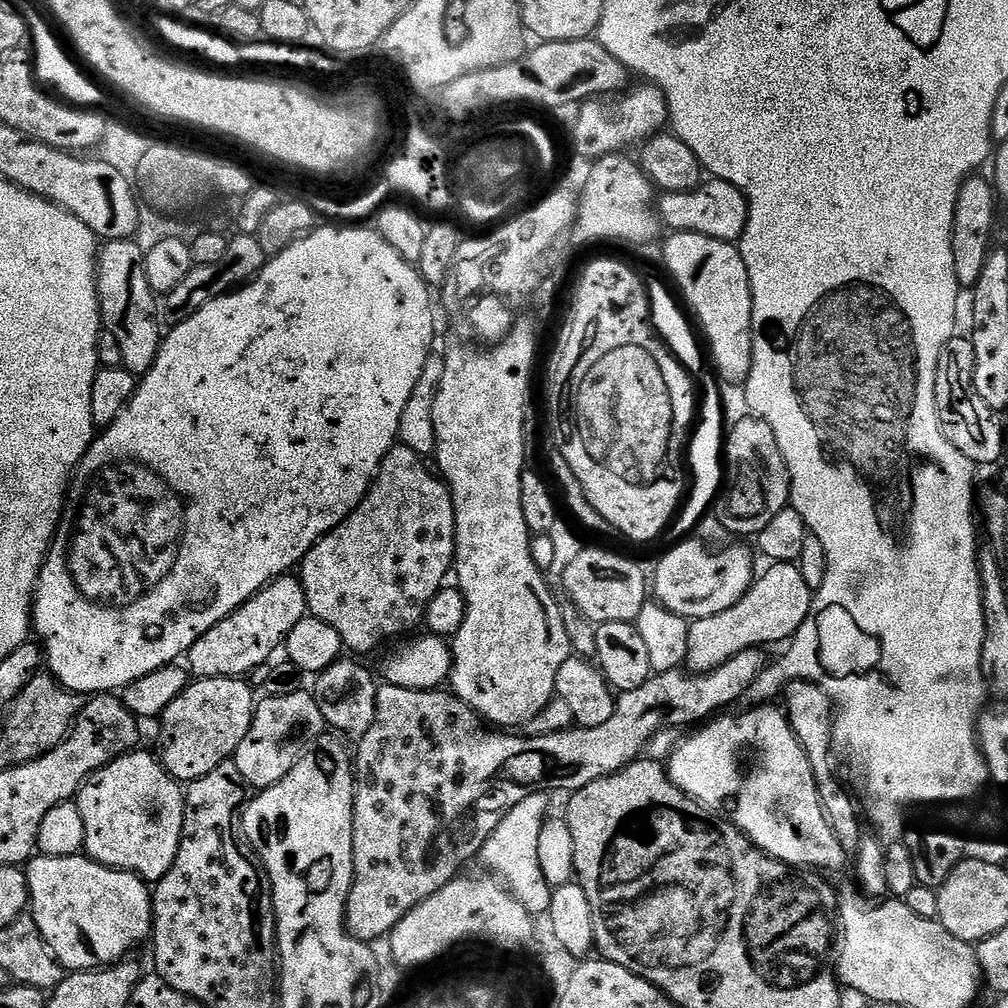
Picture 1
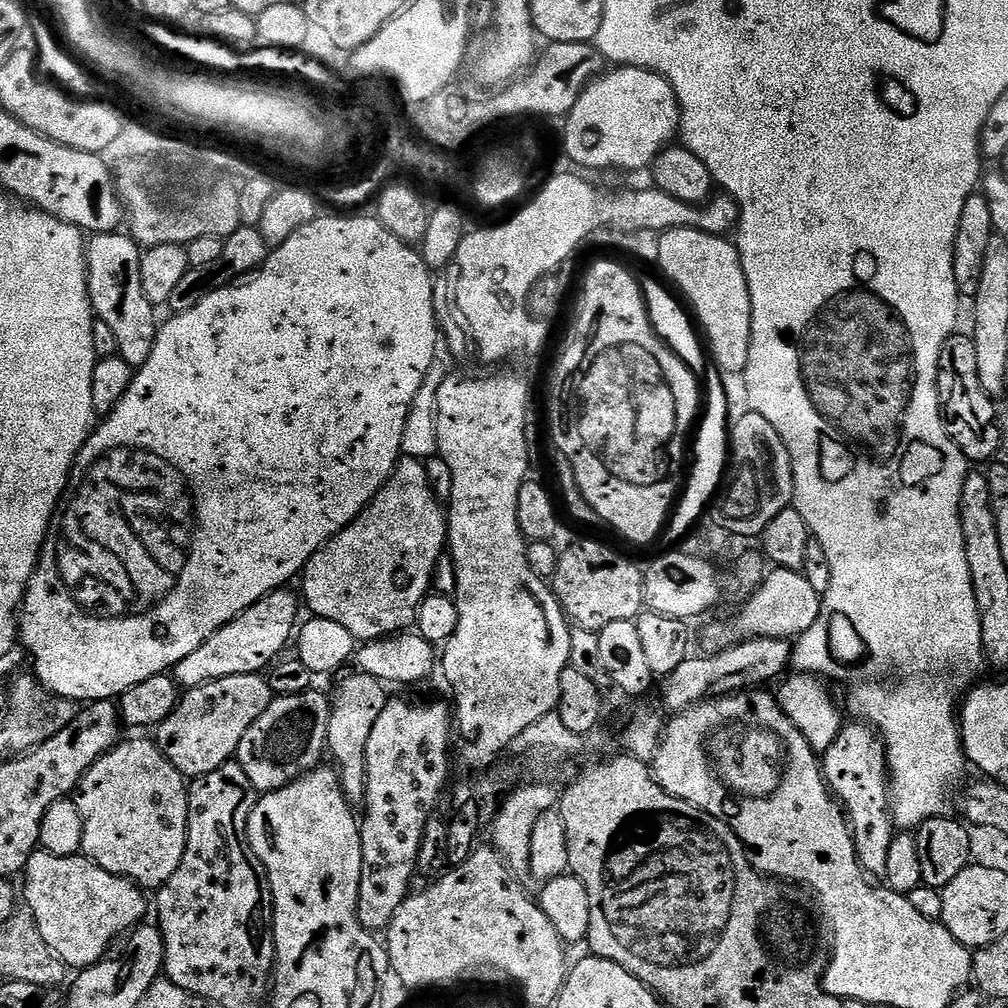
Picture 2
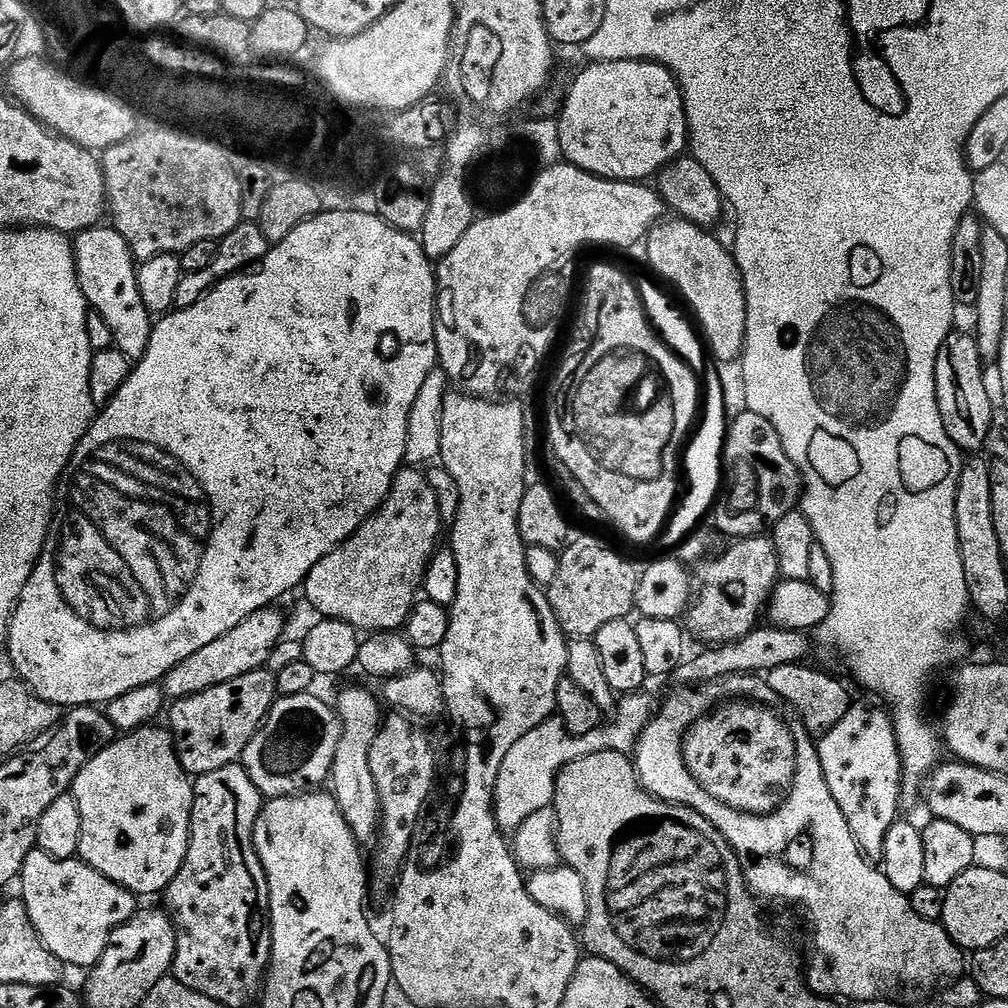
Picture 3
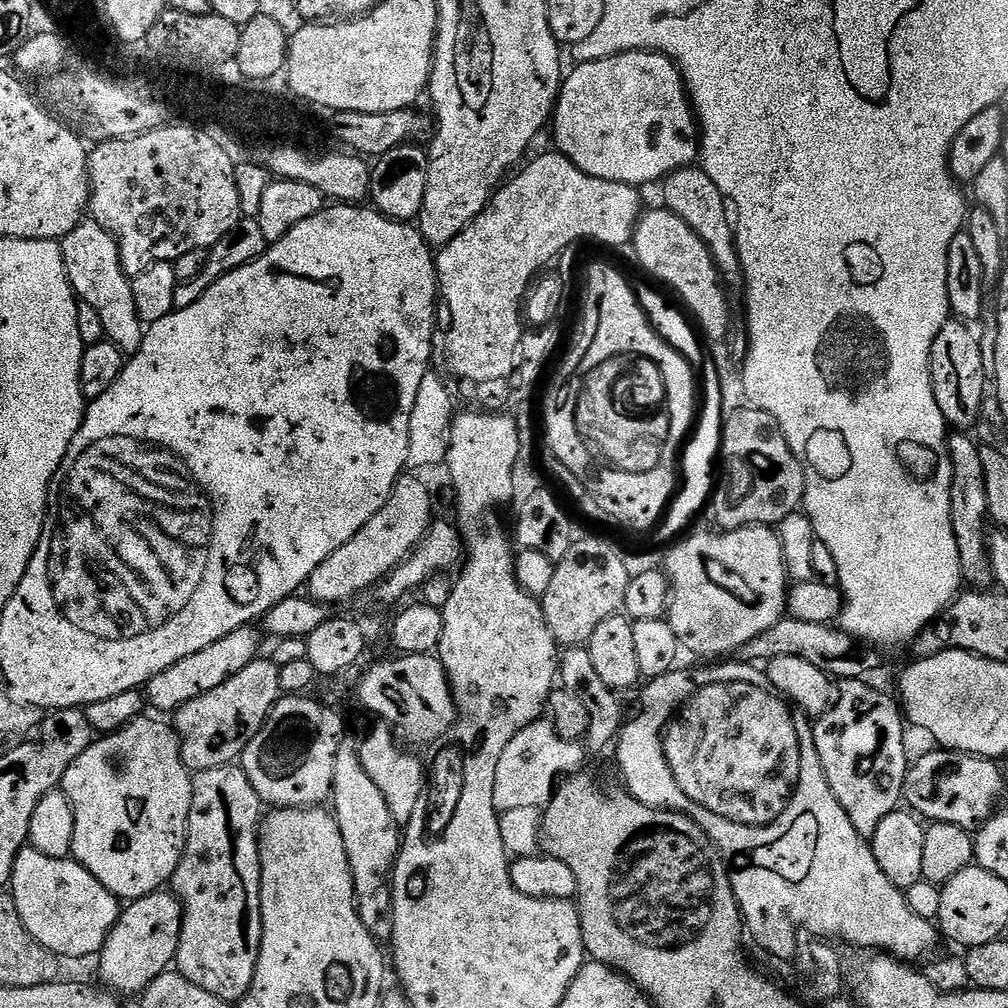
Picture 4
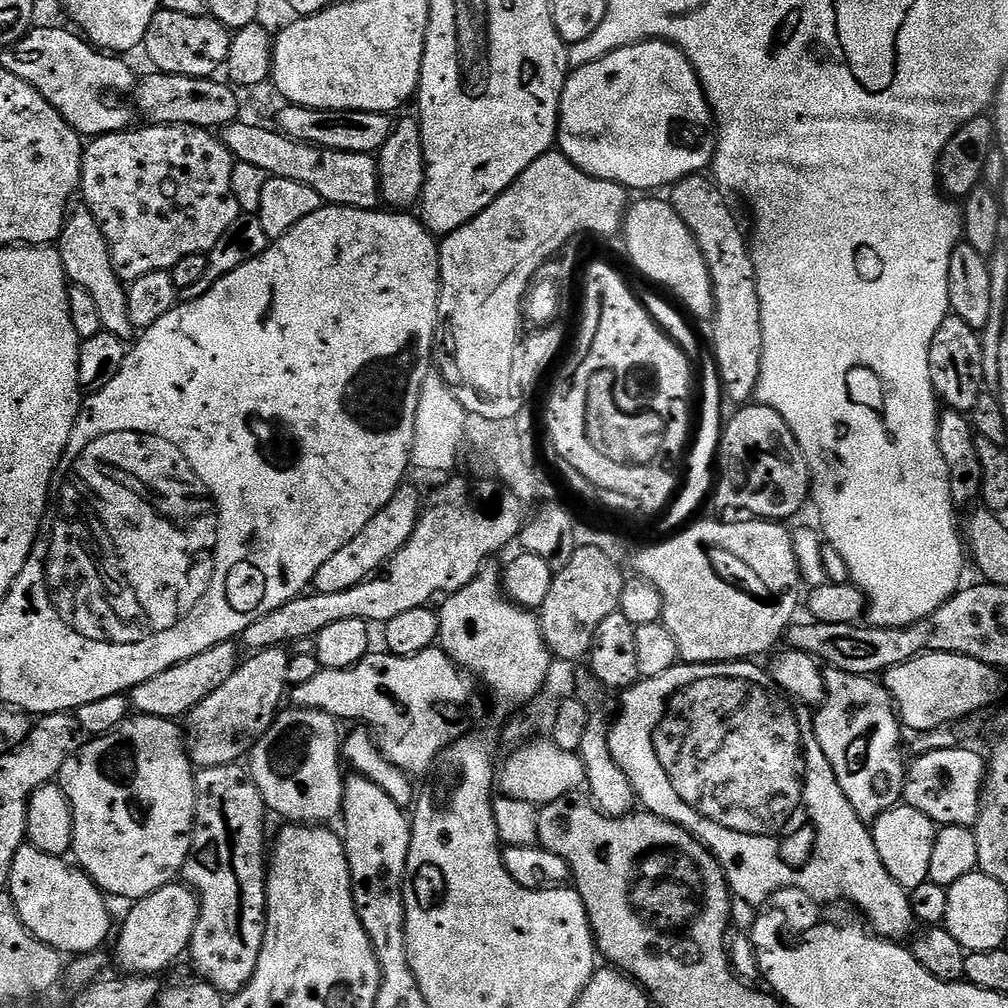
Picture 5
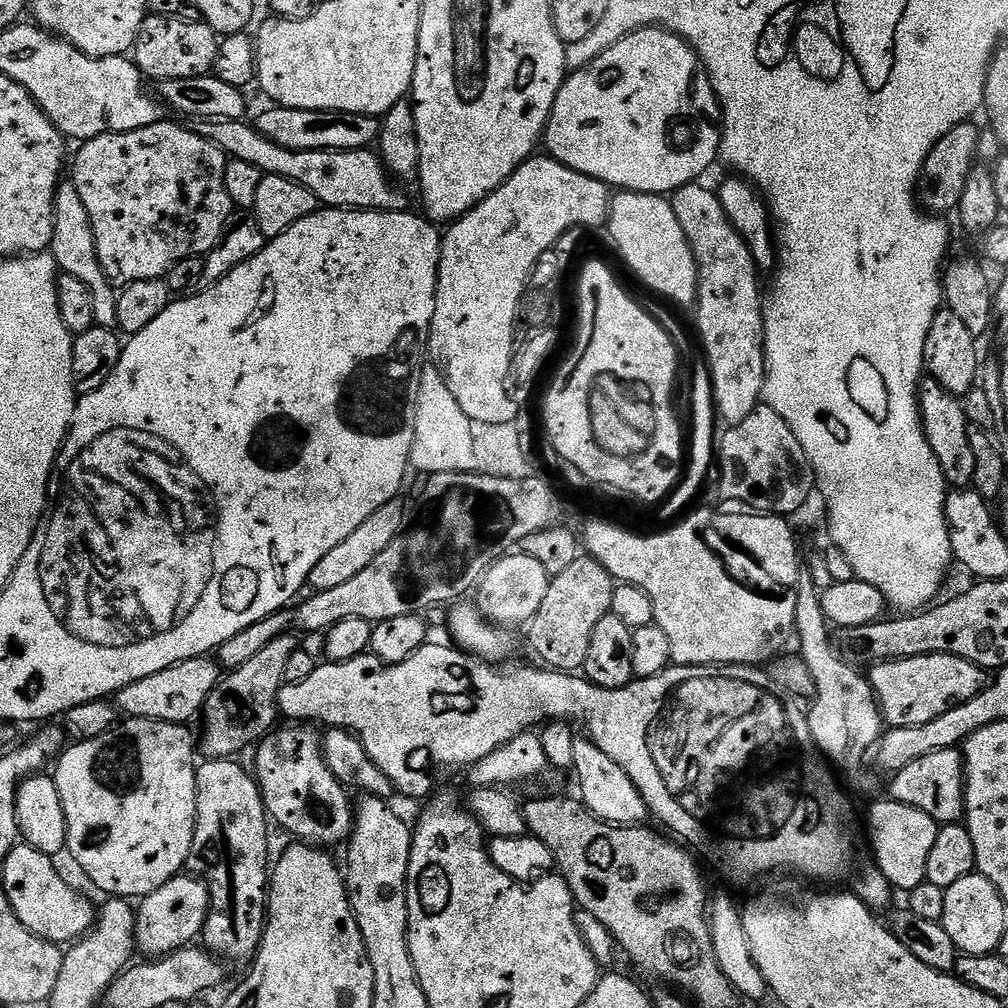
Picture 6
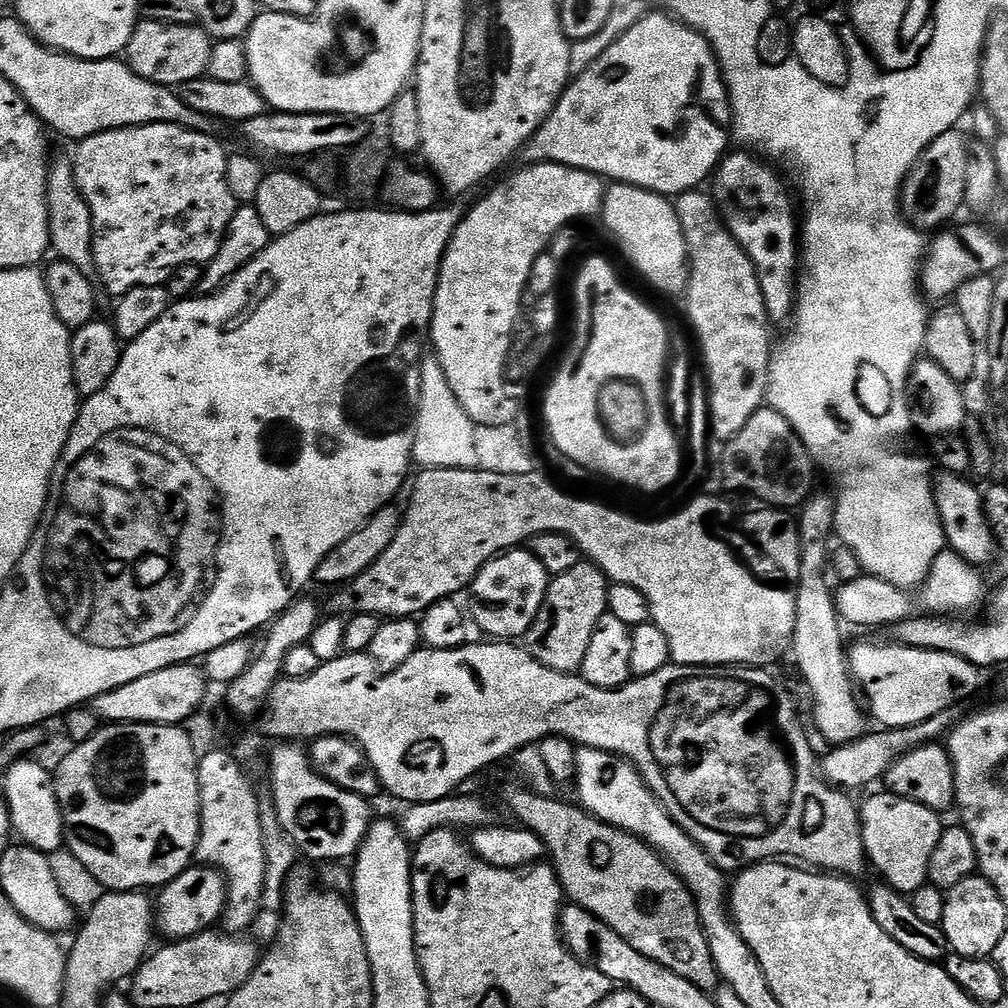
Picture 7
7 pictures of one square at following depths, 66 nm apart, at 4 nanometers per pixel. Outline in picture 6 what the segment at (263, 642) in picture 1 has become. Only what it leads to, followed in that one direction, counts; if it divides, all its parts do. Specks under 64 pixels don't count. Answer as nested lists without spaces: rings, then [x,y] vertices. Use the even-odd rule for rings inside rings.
[[[208,656],[190,658],[166,670],[158,670],[158,674],[150,674],[150,678],[138,678],[138,682],[130,682],[130,686],[116,693],[114,703],[125,717],[134,720],[161,720],[187,725],[188,720],[195,716],[197,719],[203,713],[204,703],[221,679],[222,669],[215,659]]]

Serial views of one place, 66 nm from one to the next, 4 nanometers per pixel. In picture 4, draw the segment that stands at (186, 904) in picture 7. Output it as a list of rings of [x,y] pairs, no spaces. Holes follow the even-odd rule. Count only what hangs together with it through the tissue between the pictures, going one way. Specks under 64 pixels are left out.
[[[168,890],[152,892],[131,901],[121,911],[119,920],[110,930],[104,947],[98,953],[103,987],[117,993],[143,993],[163,972],[169,971],[175,961],[184,907],[179,896]]]

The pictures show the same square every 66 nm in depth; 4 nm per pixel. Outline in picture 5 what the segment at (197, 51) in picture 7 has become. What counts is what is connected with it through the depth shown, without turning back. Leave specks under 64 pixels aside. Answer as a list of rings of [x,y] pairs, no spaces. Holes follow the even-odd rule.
[[[163,10],[154,14],[150,26],[146,30],[146,38],[142,45],[142,52],[148,55],[151,67],[158,72],[189,76],[192,80],[207,80],[217,75],[216,71],[223,69],[228,62],[230,42],[233,33],[222,22],[218,22],[210,15],[195,16],[194,14],[174,14]]]

